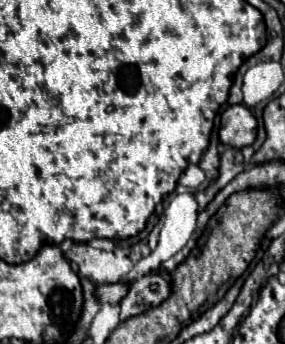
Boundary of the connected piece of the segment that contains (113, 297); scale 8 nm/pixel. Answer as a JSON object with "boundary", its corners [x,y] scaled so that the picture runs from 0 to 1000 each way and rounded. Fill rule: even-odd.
{"boundary":[[[421,823],[421,828],[351,828],[344,834],[344,869],[358,881],[421,881],[435,852],[442,852],[442,823]]]}

